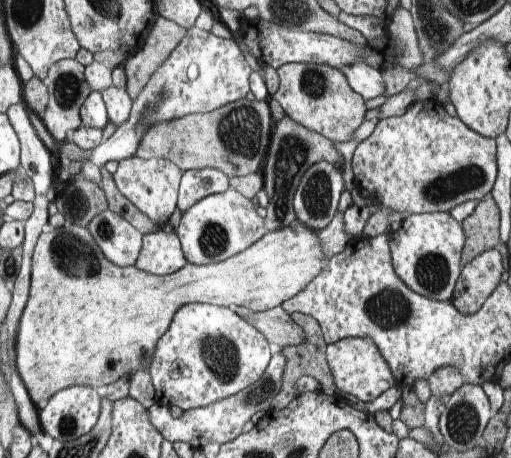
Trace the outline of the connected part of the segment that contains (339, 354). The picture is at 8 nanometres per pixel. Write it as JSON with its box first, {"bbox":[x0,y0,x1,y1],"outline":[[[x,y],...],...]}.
{"bbox":[326,337,397,403],"outline":[[[370,337],[346,338],[338,343],[333,343],[326,347],[326,359],[330,367],[330,373],[334,377],[334,385],[338,389],[337,395],[342,396],[342,391],[346,395],[354,395],[364,403],[370,403],[378,399],[384,391],[391,390],[397,386],[397,377],[383,353],[380,352],[379,345]]]}

